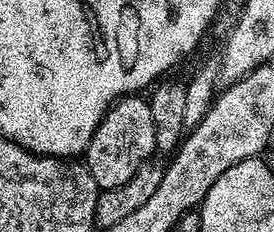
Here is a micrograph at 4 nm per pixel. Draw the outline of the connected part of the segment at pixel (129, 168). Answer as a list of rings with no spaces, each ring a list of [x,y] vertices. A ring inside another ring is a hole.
[[[145,95],[122,96],[110,105],[100,126],[92,134],[84,153],[84,163],[100,190],[124,186],[140,166],[155,155],[155,124],[152,122],[150,101]]]

